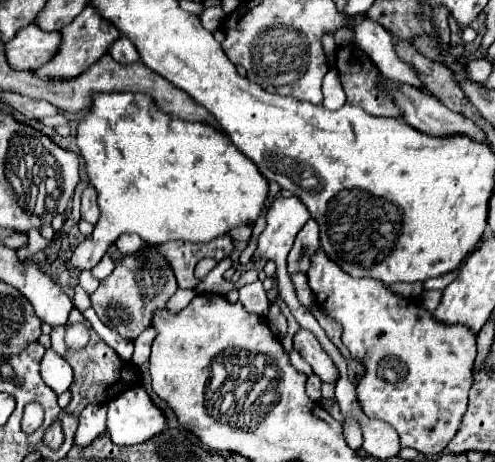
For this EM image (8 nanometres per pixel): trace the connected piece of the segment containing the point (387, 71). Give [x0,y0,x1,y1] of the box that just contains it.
[353,18,431,94]

